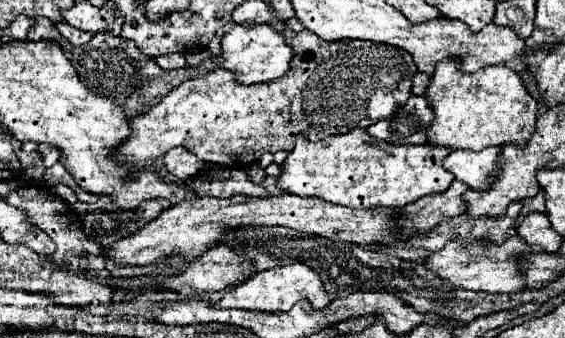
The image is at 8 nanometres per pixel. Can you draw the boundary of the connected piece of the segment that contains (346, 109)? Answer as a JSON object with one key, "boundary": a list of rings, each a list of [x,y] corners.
{"boundary":[[[289,29],[283,31],[287,41],[295,45],[295,57],[291,61],[291,69],[281,79],[269,83],[241,85],[235,79],[235,73],[227,69],[215,69],[203,77],[183,81],[179,87],[171,89],[157,105],[147,109],[147,113],[137,115],[129,121],[129,137],[117,145],[115,161],[117,163],[143,163],[165,155],[173,147],[185,147],[195,153],[201,161],[221,165],[221,167],[247,167],[259,161],[263,153],[277,153],[281,149],[291,151],[299,133],[303,133],[309,141],[319,141],[327,135],[349,133],[351,129],[367,129],[375,121],[387,119],[411,95],[413,77],[417,73],[417,65],[413,57],[397,47],[343,39],[343,41],[323,41],[315,37],[311,31],[293,33]]]}

